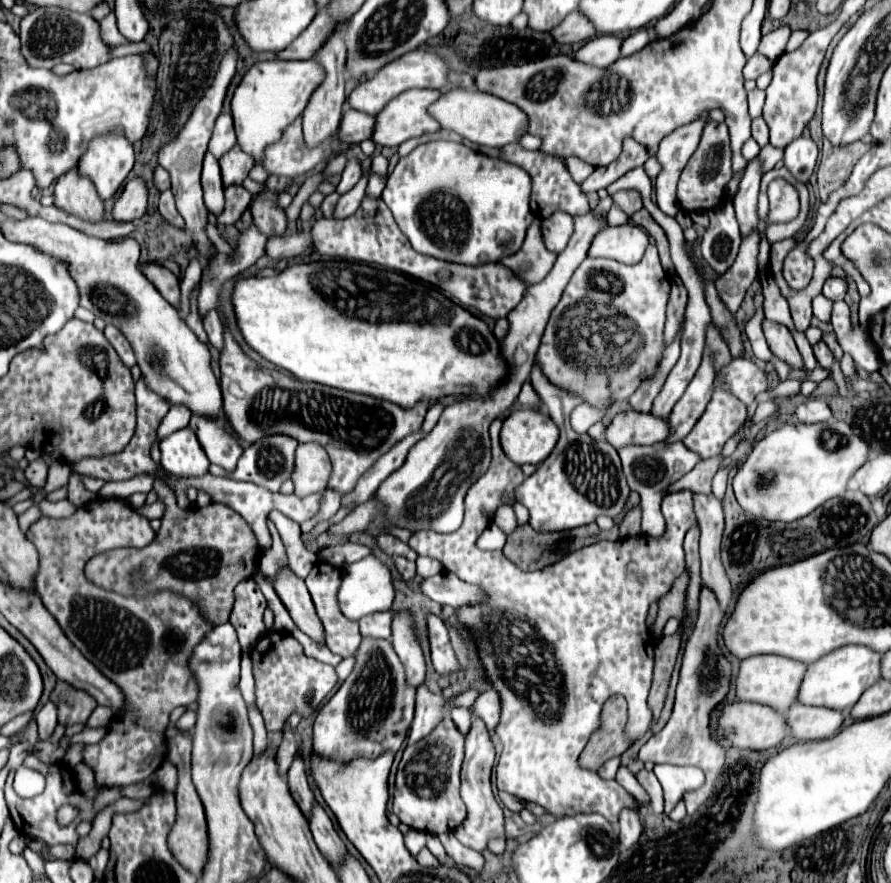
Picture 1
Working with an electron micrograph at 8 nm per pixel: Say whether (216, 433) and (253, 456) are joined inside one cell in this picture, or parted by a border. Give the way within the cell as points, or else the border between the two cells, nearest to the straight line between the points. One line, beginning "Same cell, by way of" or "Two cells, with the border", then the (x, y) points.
Two cells, with the border (210, 465), (220, 466), (222, 469), (225, 469), (228, 473), (235, 471), (236, 463), (238, 463), (241, 454), (243, 454), (244, 452), (244, 446)

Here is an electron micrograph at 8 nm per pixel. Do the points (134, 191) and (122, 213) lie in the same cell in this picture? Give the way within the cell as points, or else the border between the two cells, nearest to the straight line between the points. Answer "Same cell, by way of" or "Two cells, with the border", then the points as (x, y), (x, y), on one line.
Same cell, by way of (132, 204)

